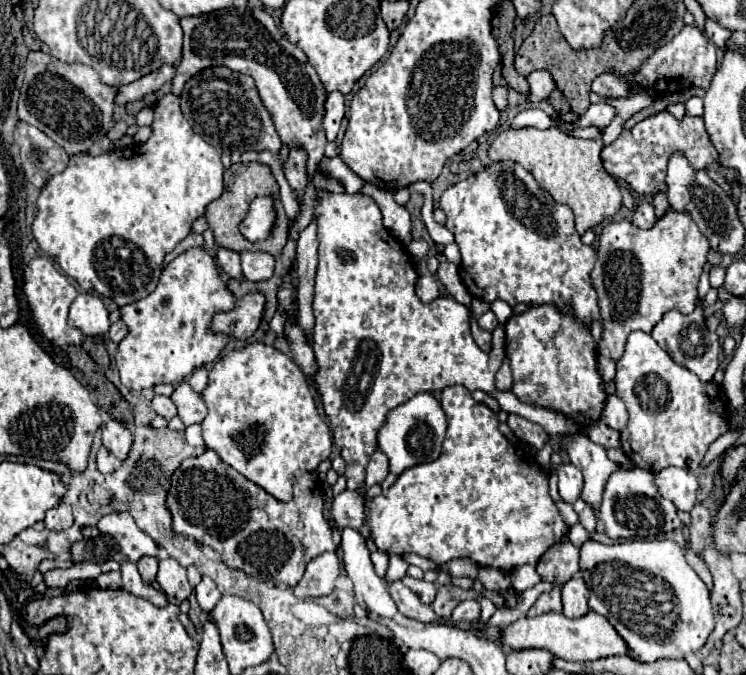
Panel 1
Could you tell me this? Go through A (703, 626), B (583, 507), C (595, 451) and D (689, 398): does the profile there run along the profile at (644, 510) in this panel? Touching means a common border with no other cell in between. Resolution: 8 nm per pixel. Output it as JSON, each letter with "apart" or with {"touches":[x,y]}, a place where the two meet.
{"A":{"touches":[643,539]},"B":{"touches":[596,517]},"C":{"touches":[604,487]},"D":{"touches":[644,469]}}

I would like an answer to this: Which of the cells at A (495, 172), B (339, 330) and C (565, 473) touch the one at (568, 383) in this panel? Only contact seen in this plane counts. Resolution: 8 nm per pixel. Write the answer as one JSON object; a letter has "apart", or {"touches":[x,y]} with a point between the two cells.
{"A":{"touches":[562,310]},"B":{"touches":[547,409]},"C":"apart"}

